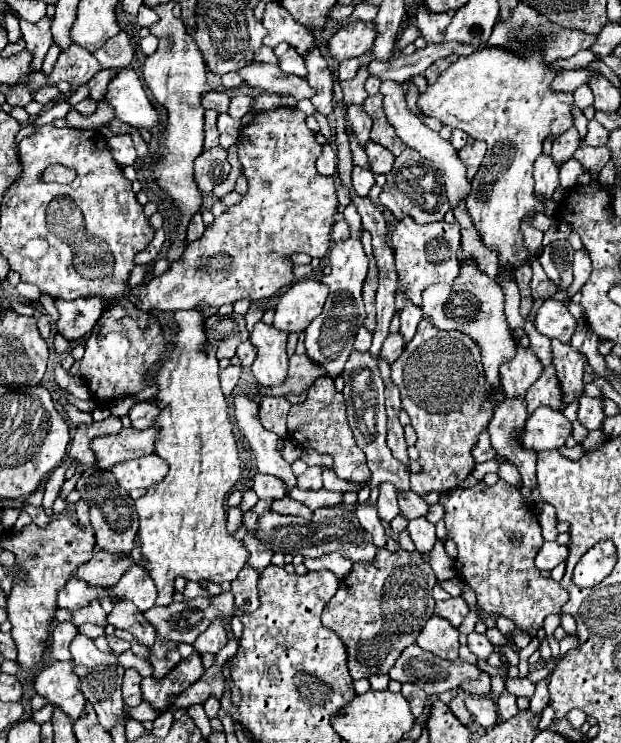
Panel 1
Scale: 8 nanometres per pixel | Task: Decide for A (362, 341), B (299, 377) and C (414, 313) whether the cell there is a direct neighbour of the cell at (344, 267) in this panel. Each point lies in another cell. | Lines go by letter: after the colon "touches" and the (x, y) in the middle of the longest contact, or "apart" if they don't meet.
A: touches (355, 336)
B: touches (318, 362)
C: apart

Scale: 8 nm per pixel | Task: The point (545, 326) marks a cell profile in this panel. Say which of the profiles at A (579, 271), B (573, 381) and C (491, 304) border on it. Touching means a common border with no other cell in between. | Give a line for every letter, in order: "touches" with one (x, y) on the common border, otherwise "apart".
A: touches (559, 300)
B: touches (560, 340)
C: apart

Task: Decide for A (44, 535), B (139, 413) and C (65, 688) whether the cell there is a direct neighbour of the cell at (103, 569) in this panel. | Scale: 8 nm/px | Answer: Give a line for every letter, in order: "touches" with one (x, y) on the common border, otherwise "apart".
A: touches (85, 562)
B: apart
C: apart

